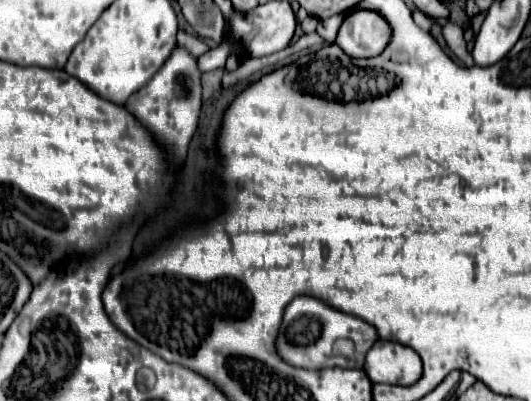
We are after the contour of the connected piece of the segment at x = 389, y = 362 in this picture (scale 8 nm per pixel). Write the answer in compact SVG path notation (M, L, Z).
M377 341L365 359L365 373L373 383L411 385L421 377L421 357L401 343Z

